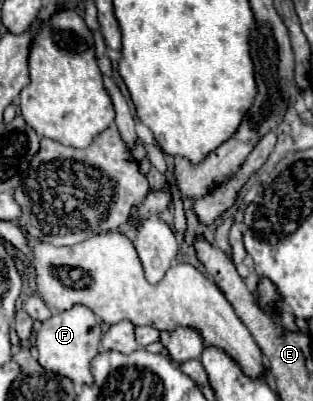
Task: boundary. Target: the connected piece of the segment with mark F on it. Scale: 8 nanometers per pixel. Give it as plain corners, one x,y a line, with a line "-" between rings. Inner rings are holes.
80,304
72,306
70,310
54,314
46,322
42,322
42,328
36,334
38,362
50,372
66,376
76,384
92,384
94,378
90,372
90,362
98,354
100,340
102,340
102,330
94,312

